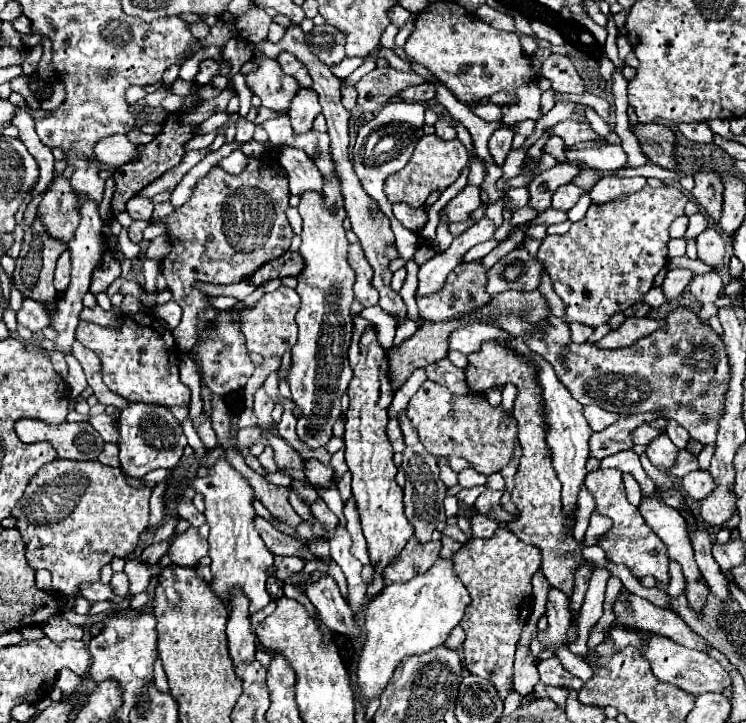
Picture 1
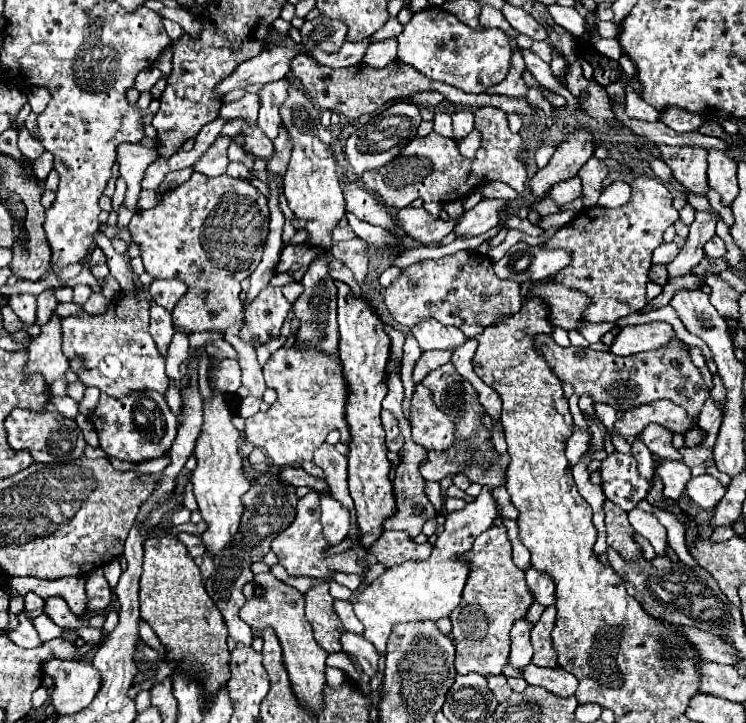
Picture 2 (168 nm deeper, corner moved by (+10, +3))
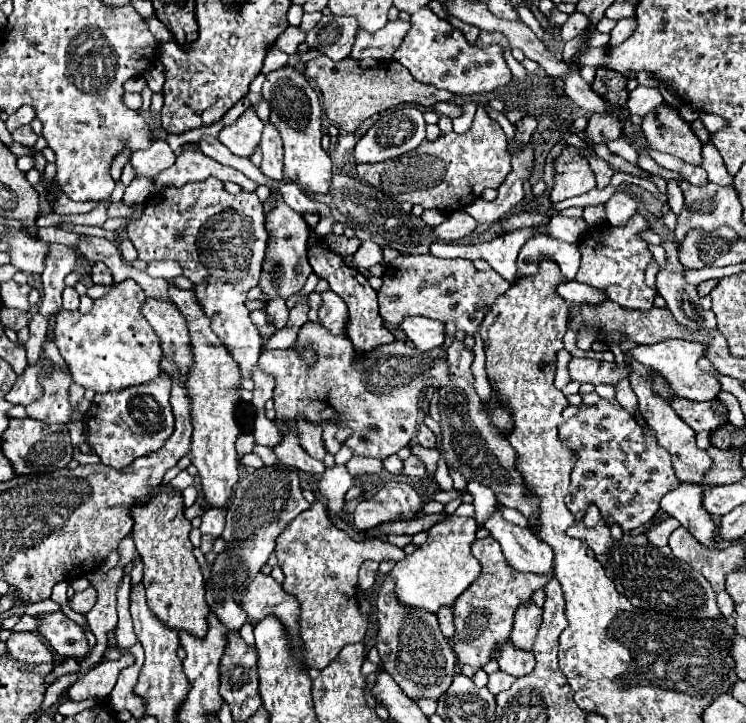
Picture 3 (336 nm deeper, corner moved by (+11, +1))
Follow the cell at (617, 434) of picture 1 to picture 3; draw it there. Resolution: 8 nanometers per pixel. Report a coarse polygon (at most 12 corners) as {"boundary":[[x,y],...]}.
{"boundary":[[671,401],[675,413],[695,431],[727,425],[727,413],[713,405]]}

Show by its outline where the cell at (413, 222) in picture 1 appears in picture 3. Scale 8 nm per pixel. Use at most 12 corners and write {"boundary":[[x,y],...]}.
{"boundary":[[463,209],[451,213],[433,235],[445,243],[459,241],[477,229]]}

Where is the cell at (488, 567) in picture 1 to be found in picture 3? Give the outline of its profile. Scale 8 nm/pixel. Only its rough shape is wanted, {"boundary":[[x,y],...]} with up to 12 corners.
{"boundary":[[493,537],[457,597],[453,649],[473,677],[509,639],[513,609],[545,575],[515,571]]}

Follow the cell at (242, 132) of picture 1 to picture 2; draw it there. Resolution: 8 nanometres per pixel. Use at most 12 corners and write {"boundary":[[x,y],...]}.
{"boundary":[[220,135],[194,171],[222,175],[228,165],[230,137]]}

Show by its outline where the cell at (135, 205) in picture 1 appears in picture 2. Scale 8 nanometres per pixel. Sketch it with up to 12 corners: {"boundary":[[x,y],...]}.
{"boundary":[[138,143],[116,149],[126,179],[124,207],[136,211],[144,171],[158,159],[156,149]]}

